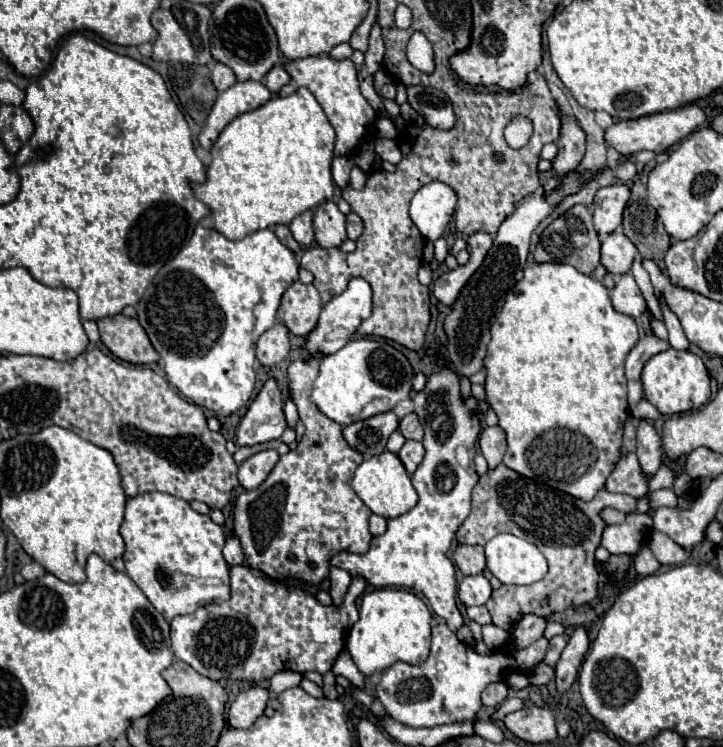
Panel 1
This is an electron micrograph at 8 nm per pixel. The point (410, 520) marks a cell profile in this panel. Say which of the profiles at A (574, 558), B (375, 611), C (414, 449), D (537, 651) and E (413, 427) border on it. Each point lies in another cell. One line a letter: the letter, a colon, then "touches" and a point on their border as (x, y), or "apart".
A: touches (470, 509)
B: touches (400, 588)
C: touches (422, 459)
D: touches (447, 626)
E: touches (420, 424)

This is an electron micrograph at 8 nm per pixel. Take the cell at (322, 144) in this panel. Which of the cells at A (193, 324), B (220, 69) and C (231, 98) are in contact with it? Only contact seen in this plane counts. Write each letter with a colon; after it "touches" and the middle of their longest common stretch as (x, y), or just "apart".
A: touches (237, 239)
B: apart
C: touches (237, 117)

